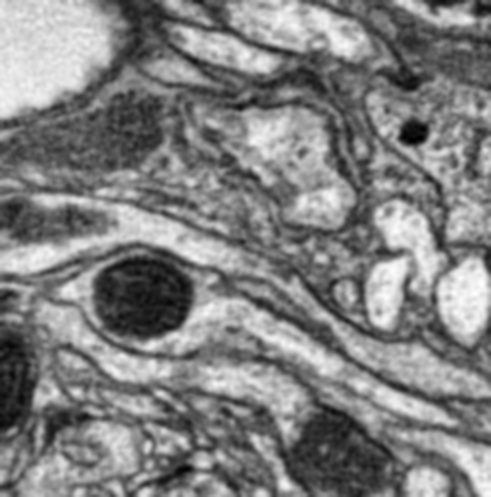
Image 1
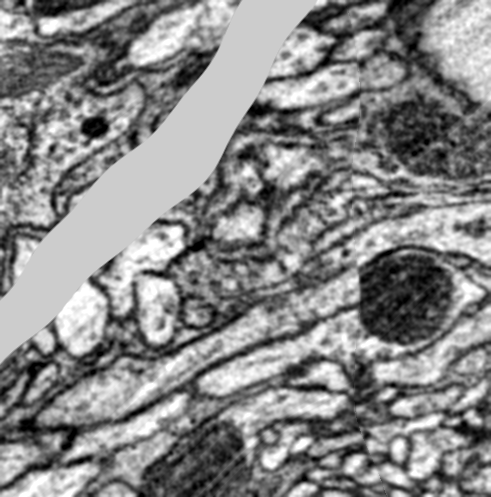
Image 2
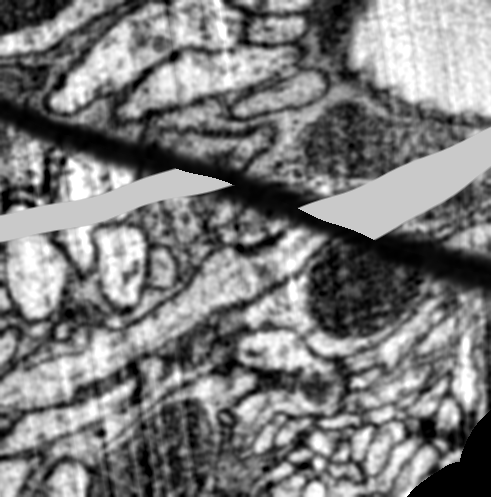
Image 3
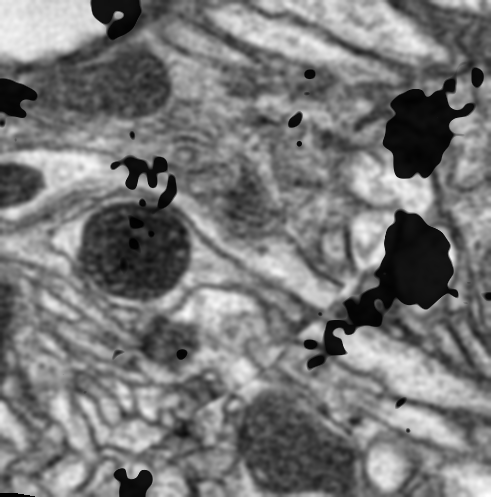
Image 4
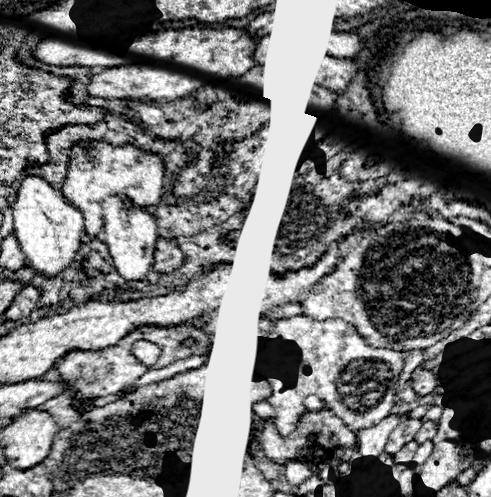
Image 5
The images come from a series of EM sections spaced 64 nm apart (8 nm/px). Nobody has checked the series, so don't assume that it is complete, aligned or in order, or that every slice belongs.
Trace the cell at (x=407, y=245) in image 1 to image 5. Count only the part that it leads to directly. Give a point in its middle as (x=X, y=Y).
(x=136, y=175)

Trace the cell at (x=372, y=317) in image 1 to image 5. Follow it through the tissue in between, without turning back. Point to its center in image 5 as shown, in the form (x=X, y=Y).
(x=130, y=235)

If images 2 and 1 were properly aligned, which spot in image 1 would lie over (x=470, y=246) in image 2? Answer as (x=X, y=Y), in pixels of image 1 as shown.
(x=78, y=242)

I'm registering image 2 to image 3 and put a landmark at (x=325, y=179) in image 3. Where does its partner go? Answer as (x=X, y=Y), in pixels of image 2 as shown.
(x=404, y=170)

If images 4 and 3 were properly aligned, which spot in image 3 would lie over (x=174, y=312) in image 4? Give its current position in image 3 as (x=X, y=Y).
(x=319, y=355)

